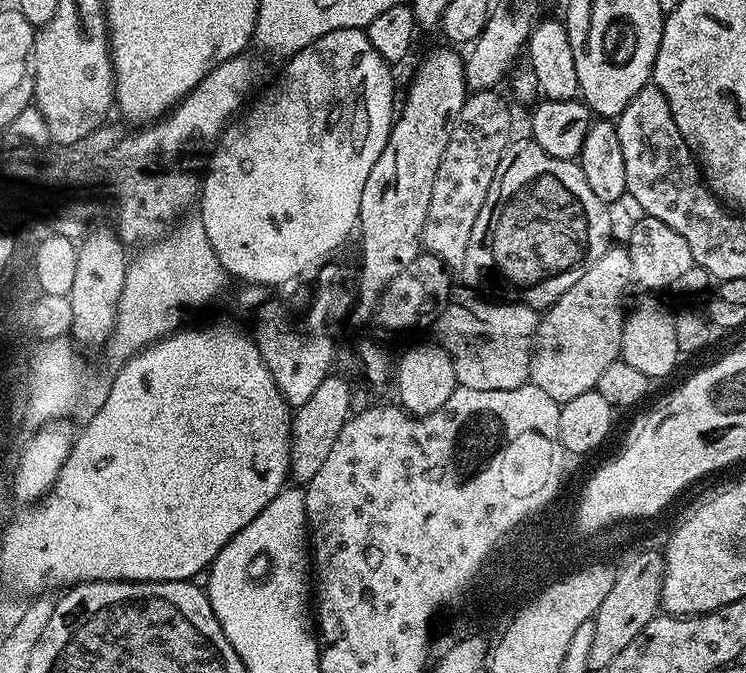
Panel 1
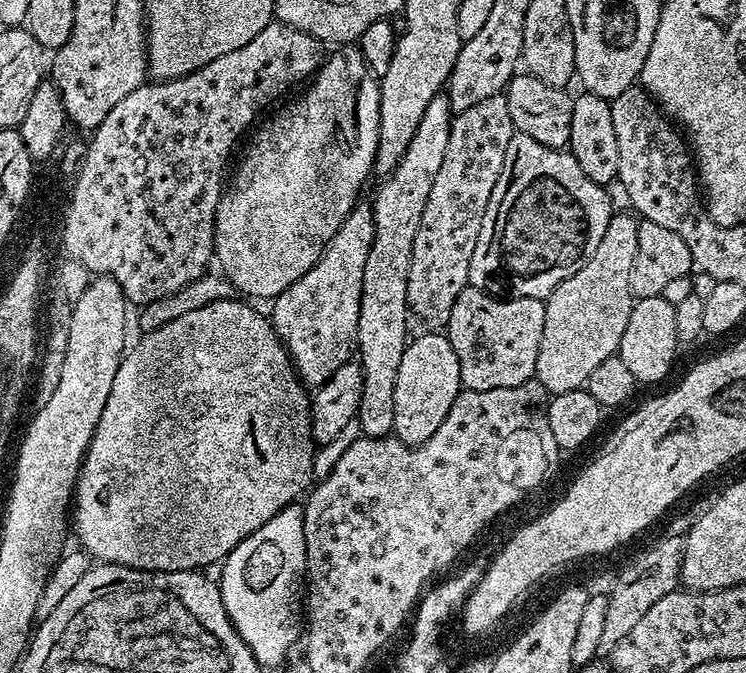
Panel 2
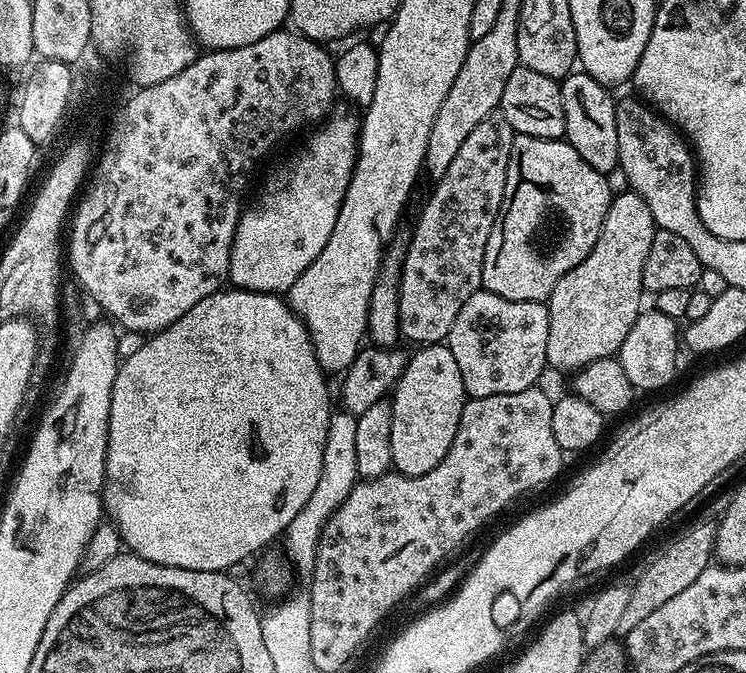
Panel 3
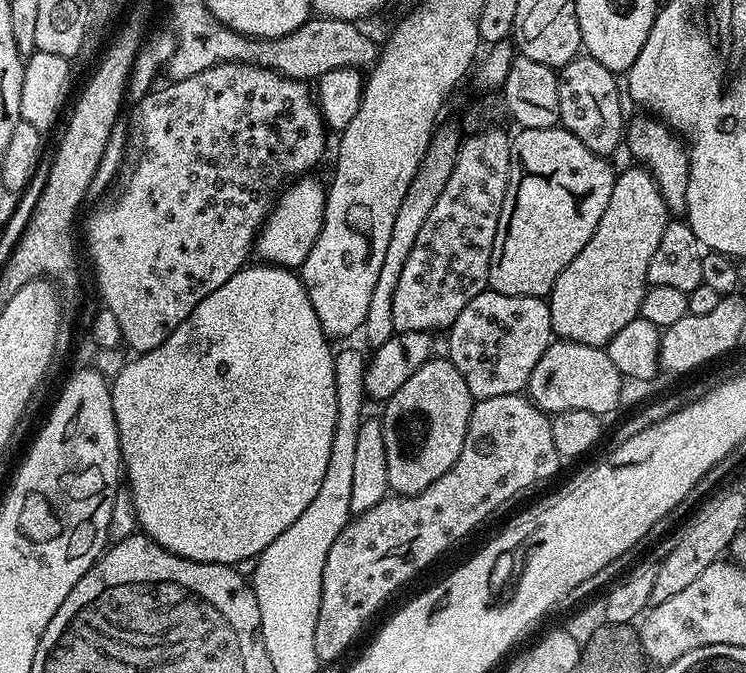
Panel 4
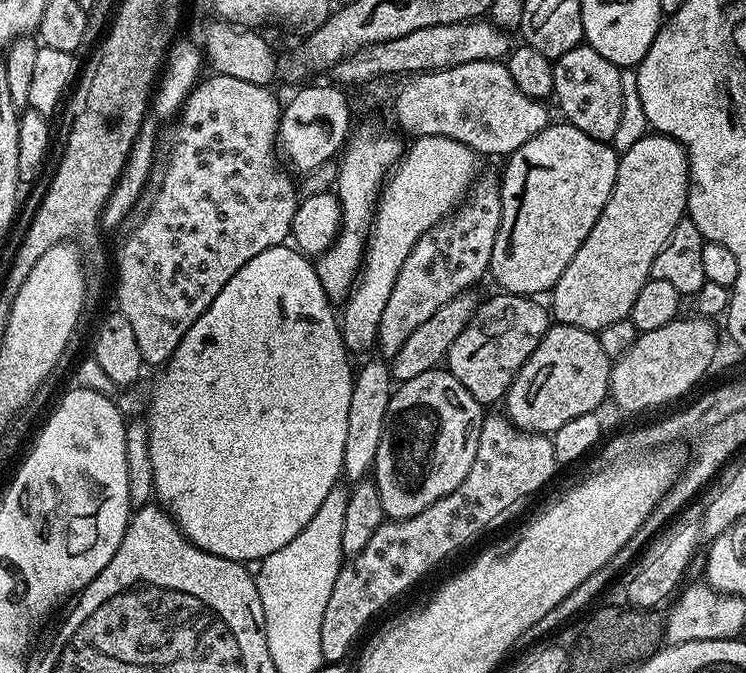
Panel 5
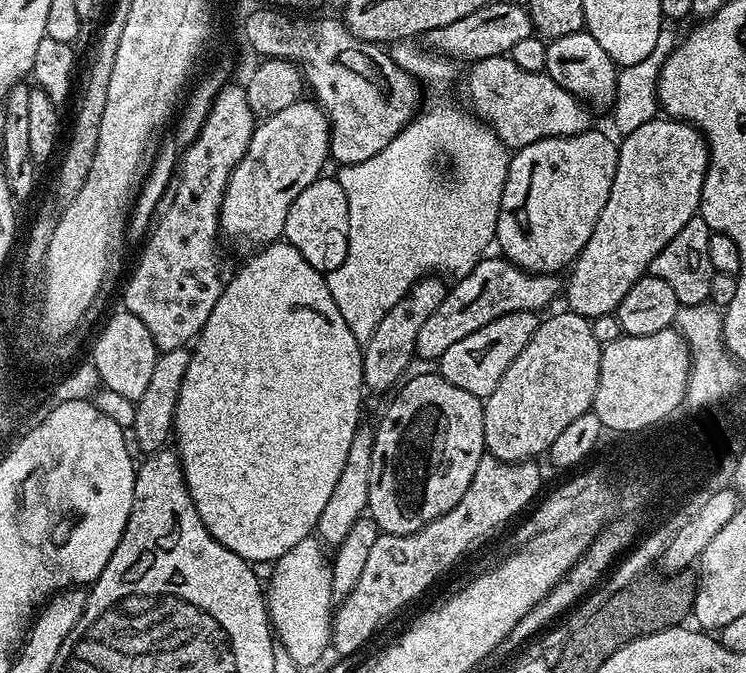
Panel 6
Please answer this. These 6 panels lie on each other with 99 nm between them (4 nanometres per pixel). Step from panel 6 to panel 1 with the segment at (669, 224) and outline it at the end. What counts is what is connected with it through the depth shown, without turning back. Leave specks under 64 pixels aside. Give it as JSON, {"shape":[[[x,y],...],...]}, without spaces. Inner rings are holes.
{"shape":[[[610,246],[562,298],[558,298],[552,307],[543,313],[540,321],[540,331],[536,333],[536,343],[532,353],[532,375],[531,383],[538,385],[550,398],[554,398],[557,404],[562,405],[570,402],[570,398],[578,398],[578,394],[586,394],[593,391],[602,378],[602,370],[610,366],[621,355],[620,343],[624,333],[624,322],[626,311],[624,312],[624,291],[632,280],[630,270],[630,254],[627,247]]]}

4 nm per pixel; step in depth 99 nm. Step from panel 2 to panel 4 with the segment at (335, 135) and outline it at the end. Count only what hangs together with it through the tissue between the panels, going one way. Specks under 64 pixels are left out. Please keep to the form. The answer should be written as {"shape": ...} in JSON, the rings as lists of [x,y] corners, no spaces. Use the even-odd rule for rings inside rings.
{"shape":[[[304,174],[293,180],[280,193],[272,211],[268,213],[254,245],[255,255],[260,255],[259,259],[263,263],[296,270],[306,262],[306,254],[310,254],[322,230],[324,207],[328,197],[325,181],[315,180],[314,177],[312,174]]]}

